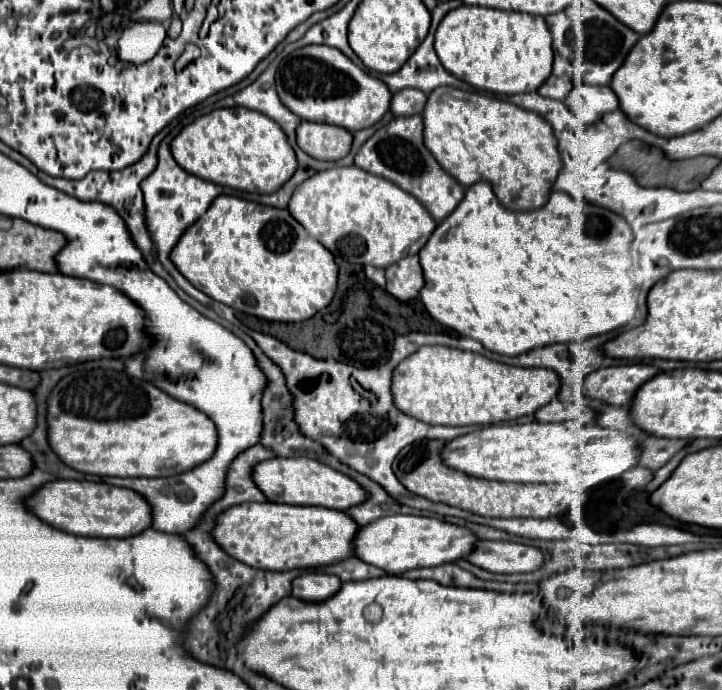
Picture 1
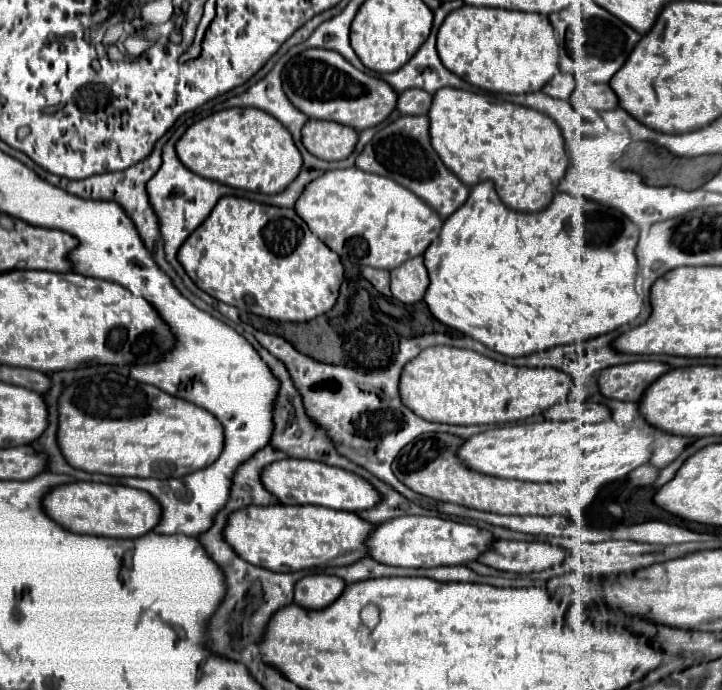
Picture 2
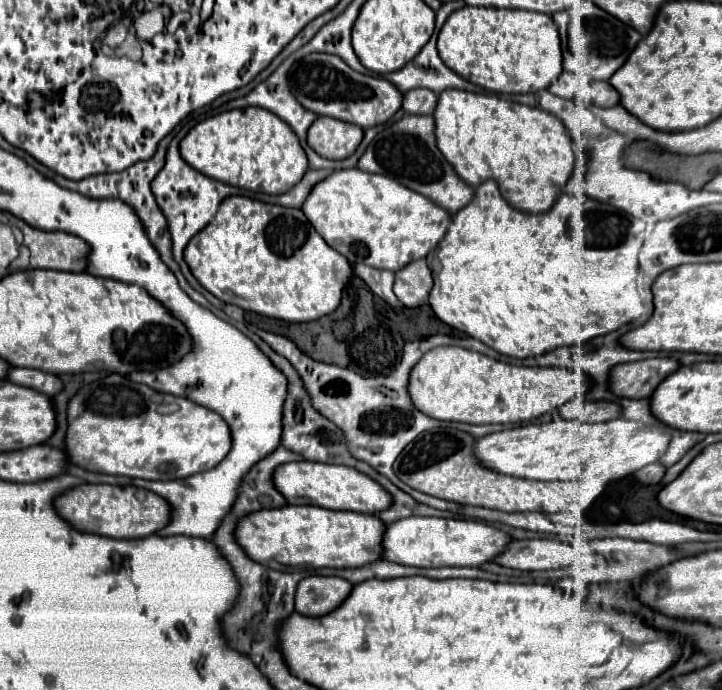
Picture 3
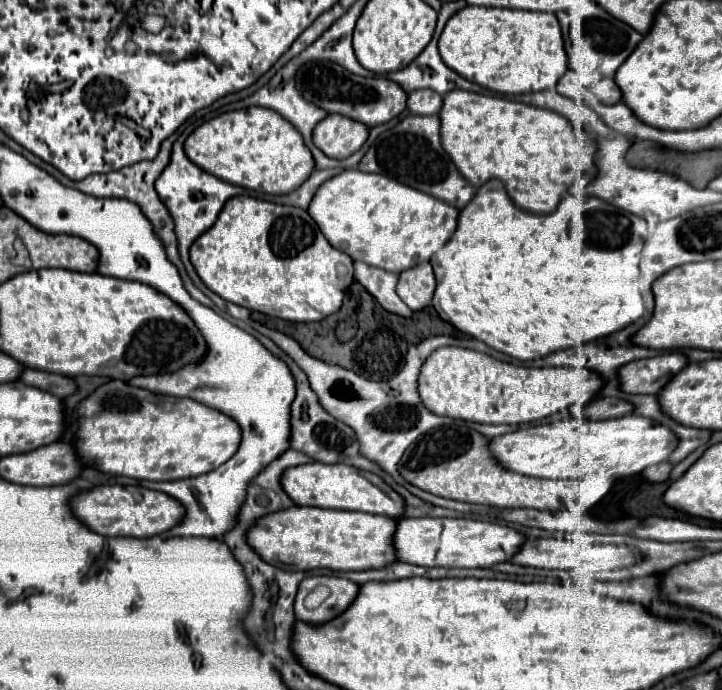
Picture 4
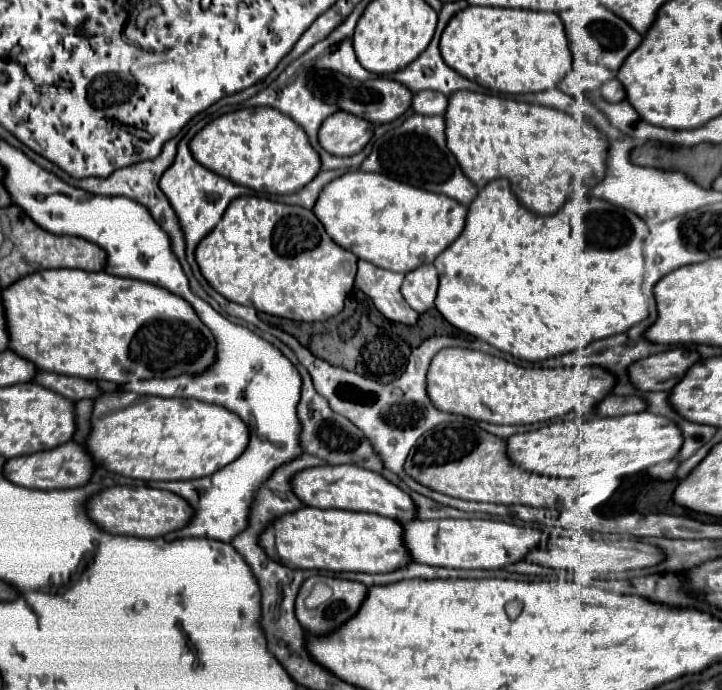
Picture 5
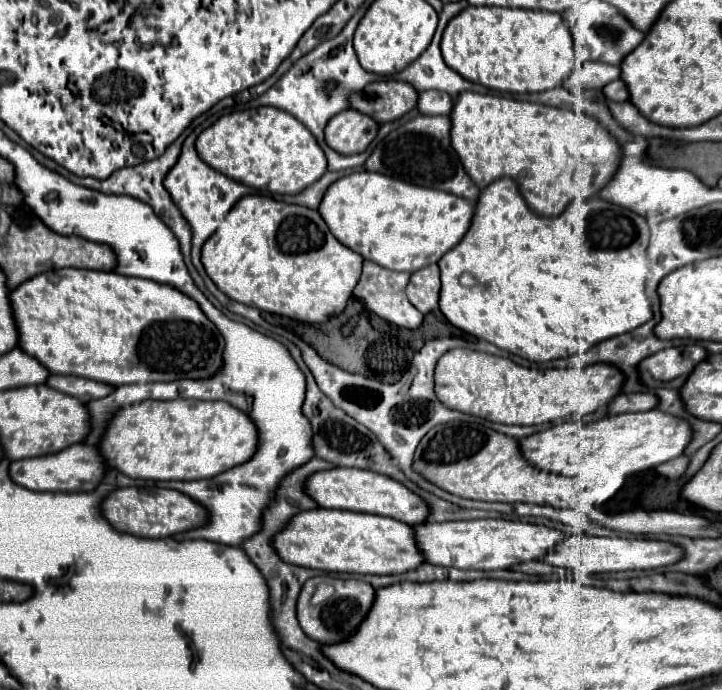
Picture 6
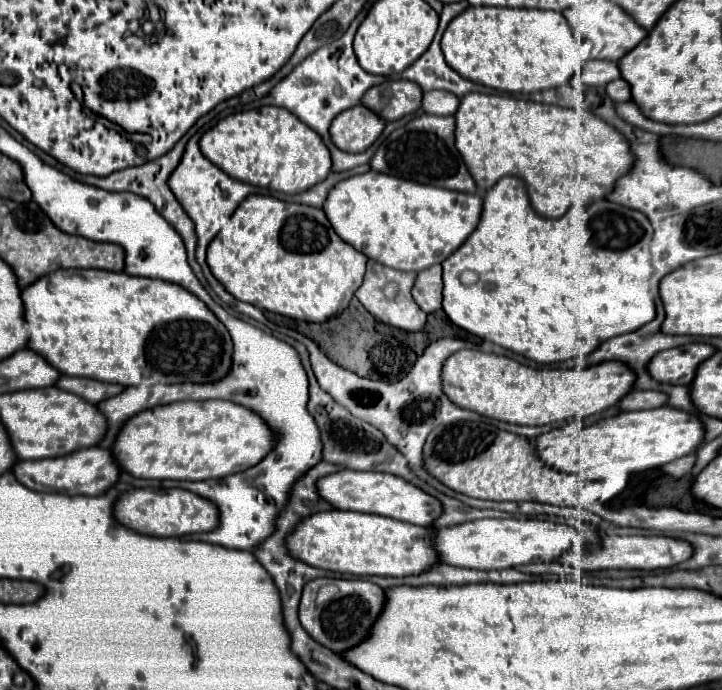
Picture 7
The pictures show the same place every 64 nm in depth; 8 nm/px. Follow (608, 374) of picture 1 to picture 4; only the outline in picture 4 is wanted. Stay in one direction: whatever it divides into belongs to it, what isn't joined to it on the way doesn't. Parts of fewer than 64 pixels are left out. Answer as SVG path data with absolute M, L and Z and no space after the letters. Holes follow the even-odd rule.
M662 354L656 358L628 362L618 368L620 390L626 394L658 394L686 364L688 360L682 354Z

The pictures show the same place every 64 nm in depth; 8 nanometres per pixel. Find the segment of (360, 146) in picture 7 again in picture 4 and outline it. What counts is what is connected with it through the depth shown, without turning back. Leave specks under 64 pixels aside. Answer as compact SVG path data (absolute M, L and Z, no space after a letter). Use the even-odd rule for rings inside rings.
M328 114L312 132L312 142L326 156L348 158L352 156L368 138L368 128L356 120L344 116Z

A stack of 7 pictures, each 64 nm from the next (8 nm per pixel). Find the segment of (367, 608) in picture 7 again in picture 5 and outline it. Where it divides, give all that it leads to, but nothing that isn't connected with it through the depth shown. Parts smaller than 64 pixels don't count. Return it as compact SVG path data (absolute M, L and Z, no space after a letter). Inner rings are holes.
M312 576L308 578L298 592L296 598L296 618L300 620L302 628L310 634L328 634L342 626L350 616L356 614L362 600L366 598L366 586L354 580L342 580L342 578L330 578L330 576ZM316 582L326 582L332 586L334 594L330 600L326 600L322 606L308 610L304 606L304 598L310 594L312 586Z

